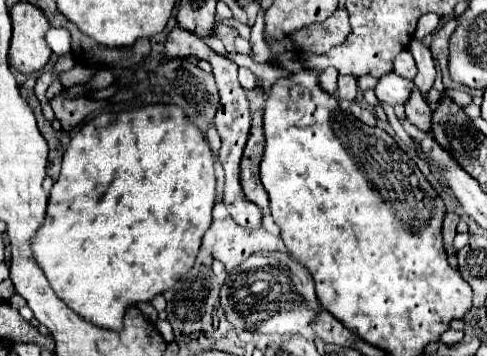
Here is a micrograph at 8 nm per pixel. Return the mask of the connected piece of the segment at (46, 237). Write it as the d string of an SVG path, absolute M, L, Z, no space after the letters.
M146 106L146 108L118 112L118 114L104 112L92 120L84 122L82 128L78 128L78 132L72 136L68 150L64 154L64 160L62 160L60 176L48 194L48 208L46 208L44 224L32 238L32 252L34 252L38 266L42 268L44 276L48 278L50 286L54 288L58 298L62 302L66 302L66 306L70 306L78 316L82 316L84 320L88 320L100 328L118 330L124 322L124 312L132 304L150 302L156 294L170 290L180 280L180 276L186 274L194 266L194 260L196 260L196 254L200 248L200 240L212 224L214 200L216 200L216 178L214 178L212 150L210 150L206 138L202 136L202 132L184 116L180 106Z

